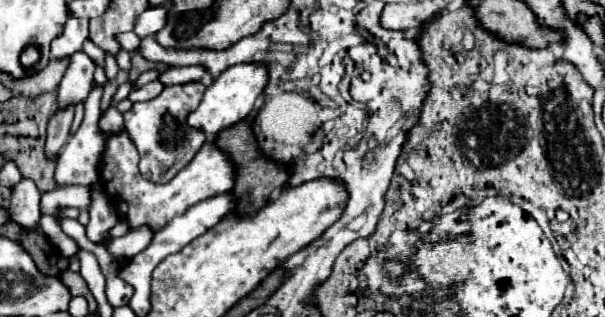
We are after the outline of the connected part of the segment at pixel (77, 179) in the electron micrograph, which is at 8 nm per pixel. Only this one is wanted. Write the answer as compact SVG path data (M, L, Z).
M93 87L89 97L85 99L85 119L79 131L73 133L73 137L69 137L69 141L65 143L65 147L61 149L57 157L55 179L59 185L91 185L91 183L97 183L101 177L101 167L105 165L105 151L107 151L107 141L109 141L109 135L103 133L99 127L101 93L103 93L101 87Z

